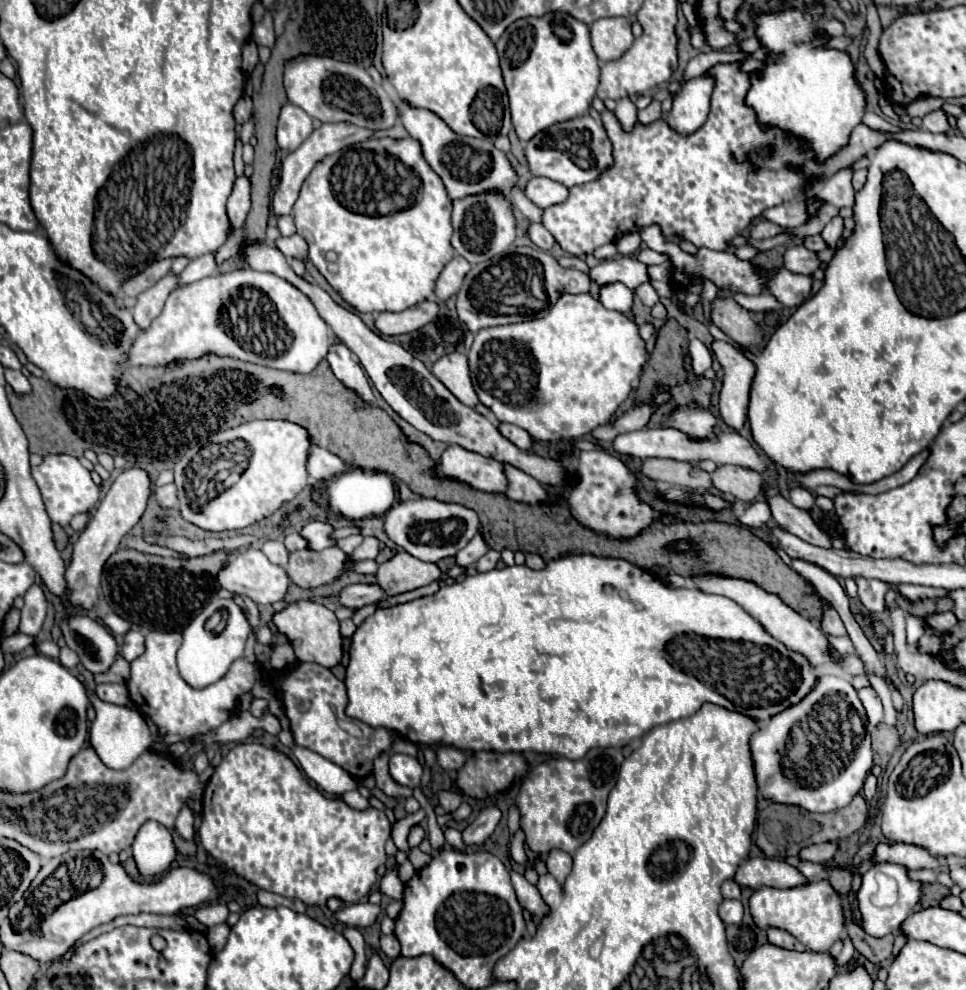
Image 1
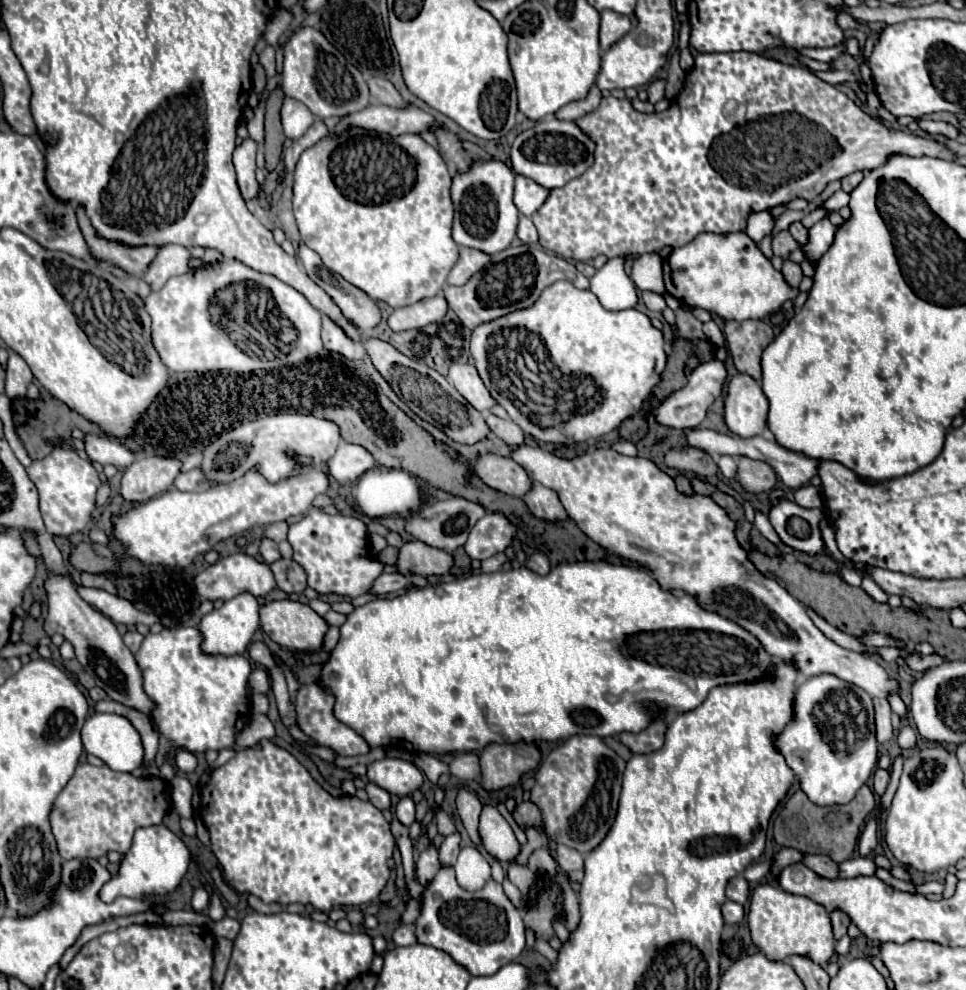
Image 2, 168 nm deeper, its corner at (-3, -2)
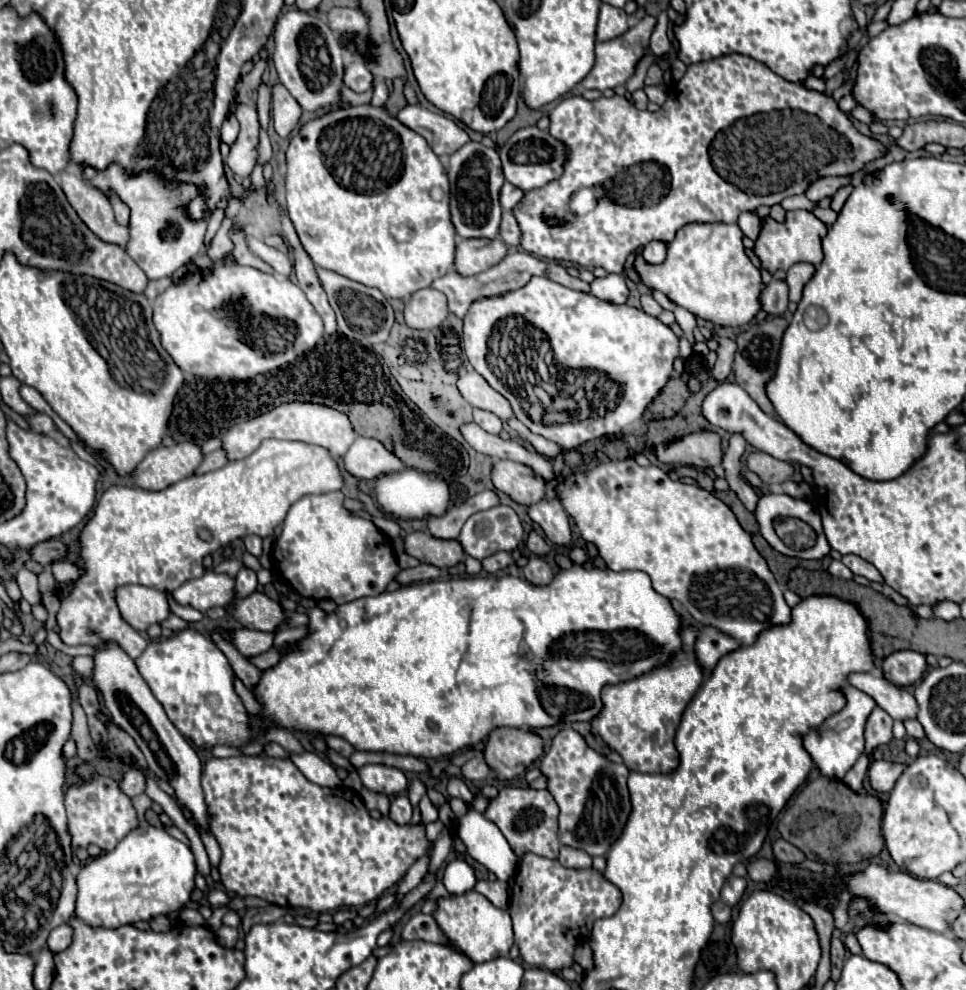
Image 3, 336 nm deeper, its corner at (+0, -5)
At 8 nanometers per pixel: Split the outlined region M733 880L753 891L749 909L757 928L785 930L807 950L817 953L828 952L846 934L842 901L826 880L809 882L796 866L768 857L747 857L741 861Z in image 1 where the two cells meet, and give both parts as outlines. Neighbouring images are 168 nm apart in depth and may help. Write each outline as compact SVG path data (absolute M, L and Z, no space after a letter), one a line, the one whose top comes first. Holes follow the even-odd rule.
M747 857L741 861L733 880L741 884L741 887L748 887L751 890L764 886L788 889L809 883L796 866L768 857Z
M826 880L809 882L796 888L779 889L764 886L752 891L749 909L757 928L785 930L804 944L807 950L817 953L828 952L830 947L846 934L842 901Z

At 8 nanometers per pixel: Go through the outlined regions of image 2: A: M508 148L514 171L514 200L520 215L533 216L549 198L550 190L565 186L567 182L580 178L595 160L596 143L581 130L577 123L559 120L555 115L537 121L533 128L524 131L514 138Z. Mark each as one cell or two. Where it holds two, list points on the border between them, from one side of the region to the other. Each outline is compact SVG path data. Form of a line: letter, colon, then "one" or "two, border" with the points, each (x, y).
A: two, border (514, 173), (530, 177), (549, 191)

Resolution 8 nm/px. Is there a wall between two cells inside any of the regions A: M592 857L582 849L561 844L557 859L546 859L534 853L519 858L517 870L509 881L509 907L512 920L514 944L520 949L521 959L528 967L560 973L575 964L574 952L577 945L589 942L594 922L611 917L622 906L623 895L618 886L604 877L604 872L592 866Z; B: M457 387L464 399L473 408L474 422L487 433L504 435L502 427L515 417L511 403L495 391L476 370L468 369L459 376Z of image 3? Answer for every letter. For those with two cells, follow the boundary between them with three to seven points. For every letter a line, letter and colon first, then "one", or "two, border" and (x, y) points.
A: two, border (557, 859), (566, 867), (592, 867)
B: two, border (473, 408), (490, 410), (505, 423)

